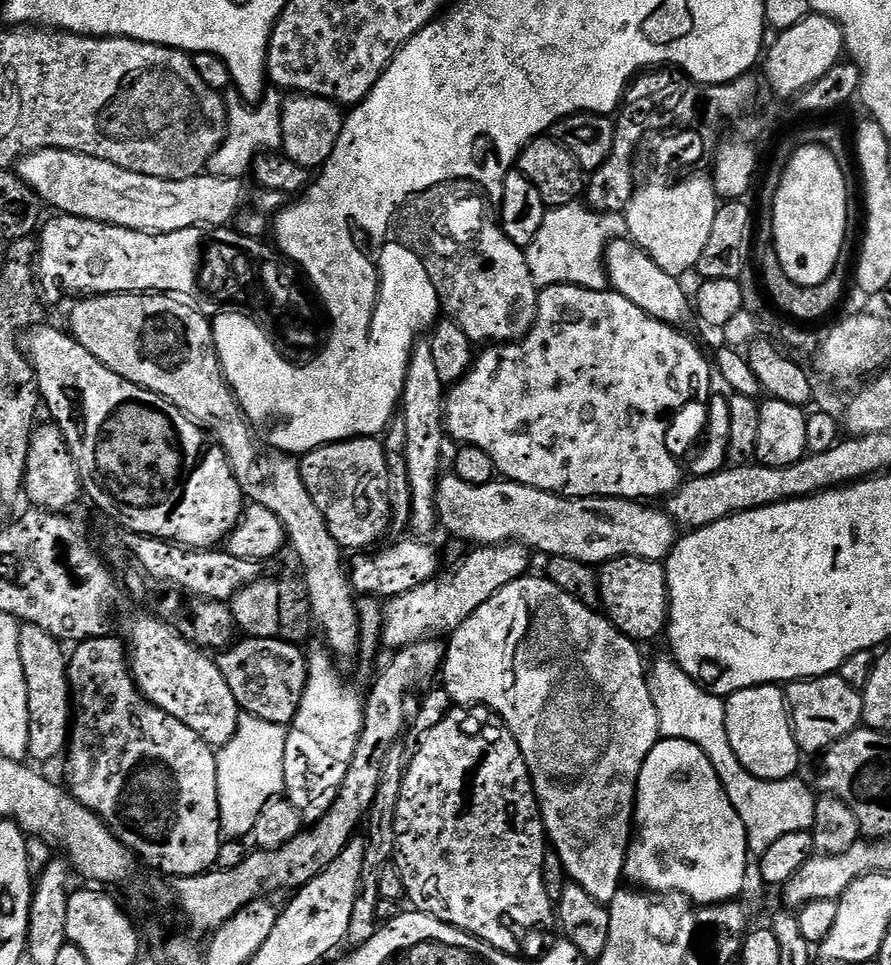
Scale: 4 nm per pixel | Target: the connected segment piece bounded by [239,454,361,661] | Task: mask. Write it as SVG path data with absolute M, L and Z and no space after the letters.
M277 455L265 458L264 476L241 475L240 488L251 503L266 506L266 510L270 510L283 522L290 537L291 547L296 547L300 551L301 558L308 563L306 583L312 607L312 619L319 631L320 628L324 631L324 636L328 639L327 647L333 657L341 661L352 660L356 652L361 651L360 614L349 573L344 564L343 566L339 564L342 549L332 540L322 514L315 508L303 484L299 463L291 455Z

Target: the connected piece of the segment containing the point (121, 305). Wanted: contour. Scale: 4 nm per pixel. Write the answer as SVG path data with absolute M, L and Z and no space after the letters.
M109 292L92 294L77 300L80 301L73 306L72 313L68 316L67 327L70 329L70 335L79 344L86 346L86 350L90 350L90 354L94 354L94 358L98 358L102 366L114 370L114 374L170 401L181 408L185 416L195 420L205 429L213 428L216 431L215 439L228 453L233 468L243 469L246 449L252 444L253 433L241 413L236 395L224 379L224 370L220 366L220 355L216 352L209 317L204 317L199 307L172 294Z

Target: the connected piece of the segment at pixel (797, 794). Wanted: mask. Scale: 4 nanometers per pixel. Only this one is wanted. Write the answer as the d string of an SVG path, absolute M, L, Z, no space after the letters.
M800 778L791 780L757 780L747 781L749 784L740 784L732 796L732 804L742 818L744 829L748 835L748 851L759 854L770 850L778 838L785 834L807 832L816 820L816 806L818 797L800 781Z

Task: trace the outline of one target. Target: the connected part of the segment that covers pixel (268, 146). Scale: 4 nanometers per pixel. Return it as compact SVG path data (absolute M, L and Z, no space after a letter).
M235 90L223 93L222 99L228 107L228 133L220 144L220 149L208 160L207 175L217 176L219 180L240 180L248 176L250 169L261 153L271 153L282 145L282 107L281 97L265 94L255 102L244 99Z

